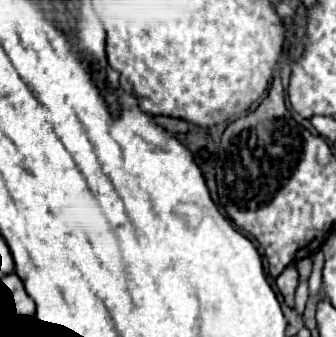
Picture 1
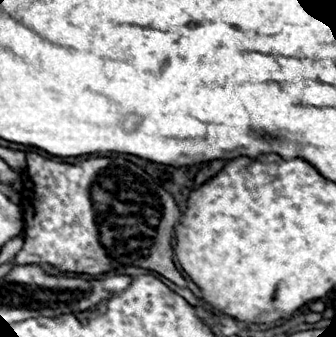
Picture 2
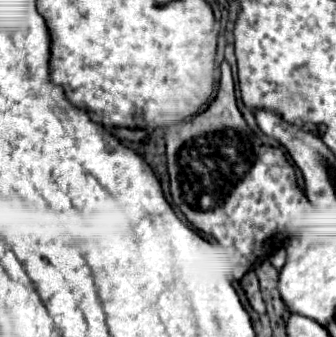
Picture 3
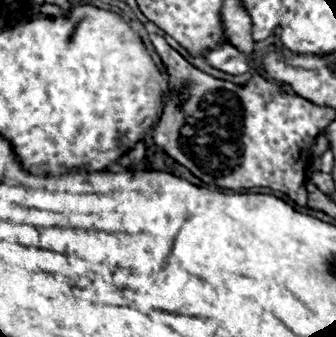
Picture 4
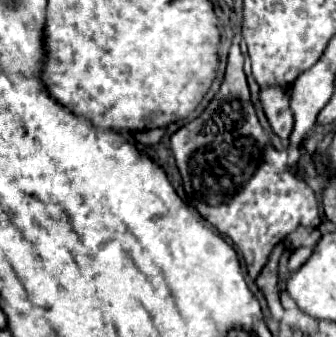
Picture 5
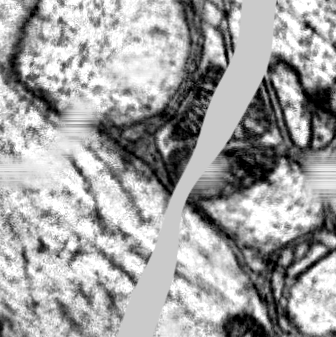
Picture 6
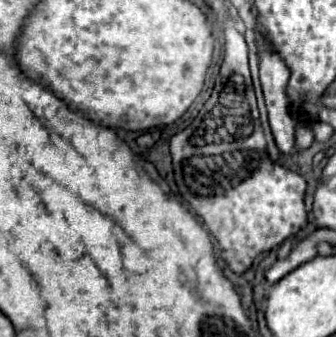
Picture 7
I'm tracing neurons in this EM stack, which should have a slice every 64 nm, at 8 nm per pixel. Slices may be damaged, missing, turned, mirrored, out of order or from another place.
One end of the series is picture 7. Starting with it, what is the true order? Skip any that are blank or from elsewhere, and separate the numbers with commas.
7, 6, 5, 4, 3, 2, 1

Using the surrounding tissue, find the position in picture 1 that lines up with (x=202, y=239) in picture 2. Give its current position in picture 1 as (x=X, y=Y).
(x=230, y=85)

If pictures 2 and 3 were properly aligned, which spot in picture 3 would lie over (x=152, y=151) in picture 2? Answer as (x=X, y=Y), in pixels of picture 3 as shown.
(x=151, y=189)

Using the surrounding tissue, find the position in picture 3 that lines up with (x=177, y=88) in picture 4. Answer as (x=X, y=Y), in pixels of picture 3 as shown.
(x=210, y=108)

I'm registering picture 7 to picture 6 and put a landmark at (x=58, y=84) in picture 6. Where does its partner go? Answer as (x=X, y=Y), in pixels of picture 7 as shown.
(x=74, y=85)

